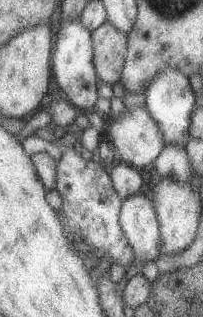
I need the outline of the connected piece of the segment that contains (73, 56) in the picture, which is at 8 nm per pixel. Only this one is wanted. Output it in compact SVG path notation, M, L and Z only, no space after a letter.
M66 19L59 25L56 36L56 47L52 53L54 79L68 102L85 112L93 111L98 101L98 75L94 67L94 47L92 33L78 19Z

